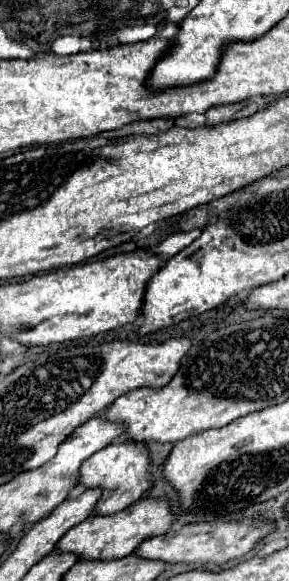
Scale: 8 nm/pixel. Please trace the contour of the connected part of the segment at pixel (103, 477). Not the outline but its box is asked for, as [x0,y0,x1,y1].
[78,440,152,516]

